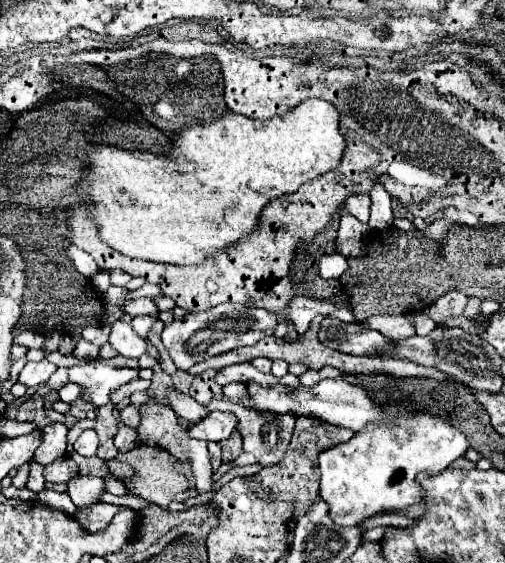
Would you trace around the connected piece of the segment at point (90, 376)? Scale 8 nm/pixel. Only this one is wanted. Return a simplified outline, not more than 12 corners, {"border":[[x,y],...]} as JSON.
{"border":[[110,360],[68,368],[96,406],[112,390],[138,378],[138,360]]}

